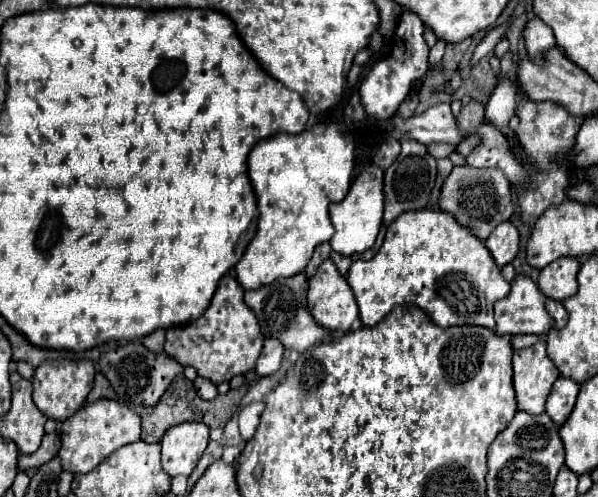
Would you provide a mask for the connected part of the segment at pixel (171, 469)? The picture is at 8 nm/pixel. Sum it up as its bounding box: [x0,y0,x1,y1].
[161,425,209,477]

